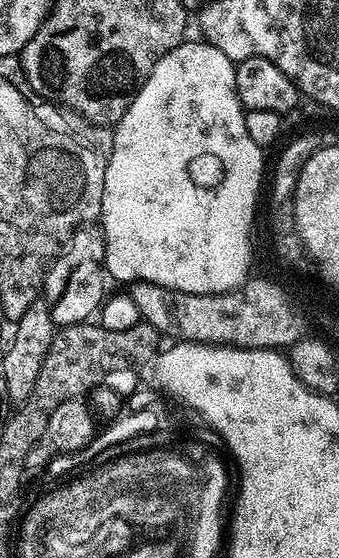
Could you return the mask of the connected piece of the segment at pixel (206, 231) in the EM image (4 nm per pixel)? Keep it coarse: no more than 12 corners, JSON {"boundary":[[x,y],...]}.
{"boundary":[[155,63],[113,129],[105,272],[241,281],[266,154],[235,63]]}

